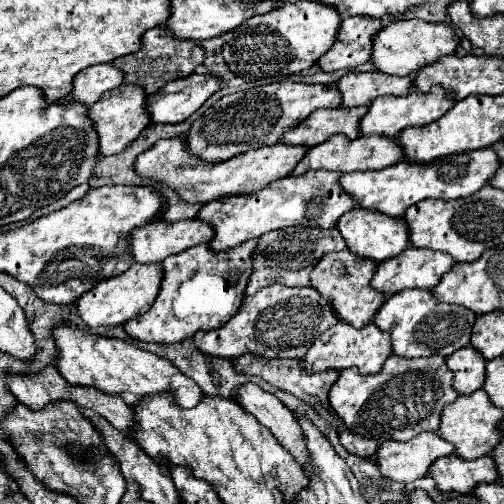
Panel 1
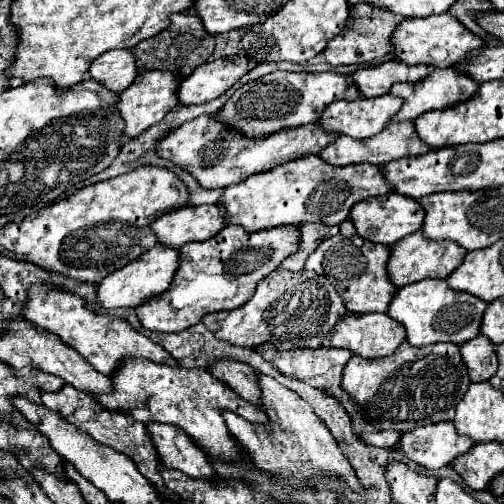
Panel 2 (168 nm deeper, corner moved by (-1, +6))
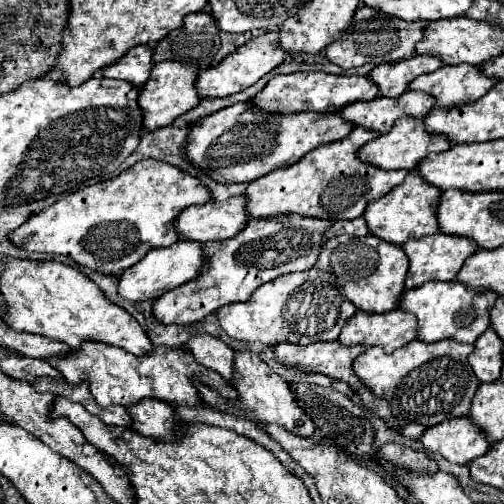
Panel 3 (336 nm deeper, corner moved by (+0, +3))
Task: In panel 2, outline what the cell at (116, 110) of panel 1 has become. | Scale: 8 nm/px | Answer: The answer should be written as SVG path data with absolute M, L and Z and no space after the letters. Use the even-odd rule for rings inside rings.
M152 70L152 72L140 72L136 76L136 80L132 82L132 86L128 86L124 92L118 94L118 102L116 102L116 110L122 114L126 126L124 126L124 136L126 138L136 138L140 132L144 132L146 128L154 126L158 120L162 120L170 110L174 110L178 106L178 98L176 98L176 90L178 90L178 78L174 78L170 72L166 70Z

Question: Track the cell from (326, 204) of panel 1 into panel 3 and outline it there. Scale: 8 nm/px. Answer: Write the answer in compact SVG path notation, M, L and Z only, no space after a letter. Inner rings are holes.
M357 127L345 139L313 149L297 165L259 177L245 191L245 195L249 197L249 215L253 219L261 219L279 213L297 213L305 217L321 217L331 221L361 217L369 203L387 195L407 175L407 171L383 171L375 165L363 163L357 157L359 149L375 137L379 137L379 133L365 127Z

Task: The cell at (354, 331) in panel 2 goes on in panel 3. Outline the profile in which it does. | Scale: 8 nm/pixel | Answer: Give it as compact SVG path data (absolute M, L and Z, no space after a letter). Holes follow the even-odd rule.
M393 309L387 313L367 313L357 311L339 335L343 345L379 345L387 353L417 339L417 319L413 313L403 309Z

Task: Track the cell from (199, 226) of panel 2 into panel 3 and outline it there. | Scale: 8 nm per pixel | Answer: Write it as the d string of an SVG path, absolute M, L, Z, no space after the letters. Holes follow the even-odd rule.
M237 195L227 201L209 201L191 205L177 217L177 231L189 241L221 241L231 239L247 227L247 197Z

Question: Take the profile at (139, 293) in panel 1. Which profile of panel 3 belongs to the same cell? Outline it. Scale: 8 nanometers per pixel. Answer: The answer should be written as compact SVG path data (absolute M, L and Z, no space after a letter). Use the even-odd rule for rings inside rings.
M177 241L171 247L163 249L153 249L149 251L137 265L129 267L121 277L119 277L119 293L121 297L129 301L145 301L145 299L157 299L163 293L193 281L203 267L203 245L197 241Z

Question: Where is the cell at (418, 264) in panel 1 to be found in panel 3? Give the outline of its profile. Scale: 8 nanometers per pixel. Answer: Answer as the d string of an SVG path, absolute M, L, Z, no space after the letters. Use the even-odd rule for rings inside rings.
M435 233L435 235L425 235L421 239L409 241L403 245L407 257L409 257L409 273L405 287L415 289L421 287L427 281L451 281L459 273L461 265L469 255L473 255L479 247L473 239L469 237L459 237L459 235L445 235L445 233Z

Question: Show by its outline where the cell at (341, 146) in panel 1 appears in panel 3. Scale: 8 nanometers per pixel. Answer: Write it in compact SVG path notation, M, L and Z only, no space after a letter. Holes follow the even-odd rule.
M401 119L397 121L397 125L393 125L393 129L373 141L369 141L365 147L361 147L361 161L365 163L373 163L381 169L405 169L405 171L413 171L421 159L425 159L429 153L441 153L451 149L451 141L441 135L441 133L429 133L425 129L423 121L417 119Z

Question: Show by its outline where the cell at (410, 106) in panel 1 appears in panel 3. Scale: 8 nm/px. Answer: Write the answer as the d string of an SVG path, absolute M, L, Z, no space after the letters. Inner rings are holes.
M443 65L441 69L419 75L415 81L411 81L409 89L425 91L433 97L437 97L437 105L451 107L457 103L471 103L481 99L497 79L491 79L481 73L475 65Z

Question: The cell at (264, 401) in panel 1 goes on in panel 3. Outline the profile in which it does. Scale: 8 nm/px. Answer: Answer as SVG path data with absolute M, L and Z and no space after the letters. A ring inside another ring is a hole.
M199 333L189 339L189 345L185 345L195 357L197 363L205 365L211 371L217 371L225 381L233 377L233 349L229 349L221 339Z

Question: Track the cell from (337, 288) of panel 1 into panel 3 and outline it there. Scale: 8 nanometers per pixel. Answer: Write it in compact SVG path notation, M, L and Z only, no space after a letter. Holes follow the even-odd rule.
M339 235L325 243L325 249L321 251L315 267L337 275L345 289L345 295L357 309L367 313L387 313L399 307L399 299L405 291L405 275L409 269L409 261L403 247L387 243L379 237Z

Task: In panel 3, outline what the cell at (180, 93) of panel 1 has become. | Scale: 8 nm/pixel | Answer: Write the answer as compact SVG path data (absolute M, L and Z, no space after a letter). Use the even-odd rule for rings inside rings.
M277 31L263 33L255 39L249 39L243 47L233 51L225 61L221 61L221 65L215 65L213 69L203 69L197 77L197 91L201 97L227 97L239 93L241 89L255 85L263 75L279 67L287 57L291 57L291 53L281 49Z

